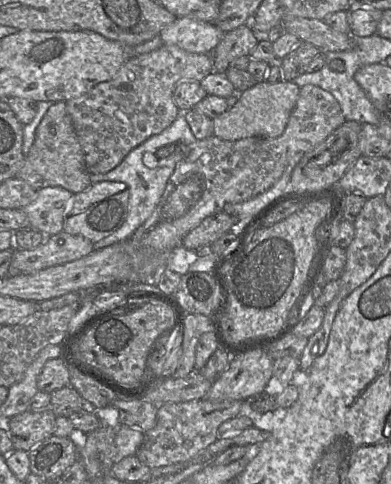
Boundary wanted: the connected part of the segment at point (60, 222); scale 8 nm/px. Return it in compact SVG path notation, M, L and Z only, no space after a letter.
M58 186L46 187L36 191L34 200L23 208L29 219L30 228L46 236L52 236L63 231L64 222L69 215L70 206L73 202L73 196L74 193Z

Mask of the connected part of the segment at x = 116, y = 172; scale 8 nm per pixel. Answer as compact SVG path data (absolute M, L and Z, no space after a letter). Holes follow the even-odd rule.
M180 113L169 127L132 149L117 167L107 173L91 174L92 183L119 181L126 183L130 190L129 213L125 223L113 234L94 243L95 250L126 241L133 236L136 230L151 216L159 203L176 163L185 157L178 145L190 146L196 141L197 139L193 135L184 113ZM170 145L176 145L173 152L167 156L159 157L159 150Z

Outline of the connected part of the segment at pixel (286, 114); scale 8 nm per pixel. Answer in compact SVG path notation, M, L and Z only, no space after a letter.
M260 81L238 95L237 102L213 120L213 135L222 140L240 140L248 137L277 138L287 126L298 100L300 87L291 81L269 83Z

